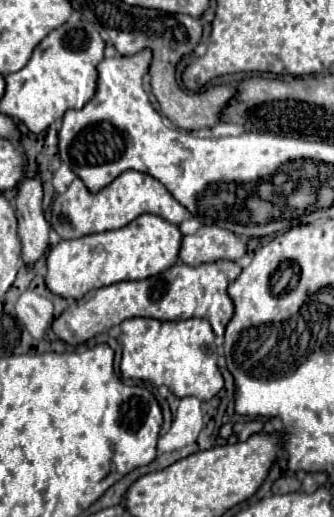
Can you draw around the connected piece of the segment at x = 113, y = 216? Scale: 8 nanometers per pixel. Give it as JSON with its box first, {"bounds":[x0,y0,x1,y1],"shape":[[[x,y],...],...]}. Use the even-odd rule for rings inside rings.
{"bounds":[51,171,191,239],"shape":[[[125,171],[113,183],[109,183],[99,193],[89,193],[81,179],[75,179],[65,193],[57,195],[53,201],[53,219],[51,227],[59,233],[61,239],[77,239],[91,233],[121,229],[143,213],[153,213],[165,221],[179,225],[185,219],[191,219],[189,211],[173,199],[173,195],[151,175],[139,171]]]}

